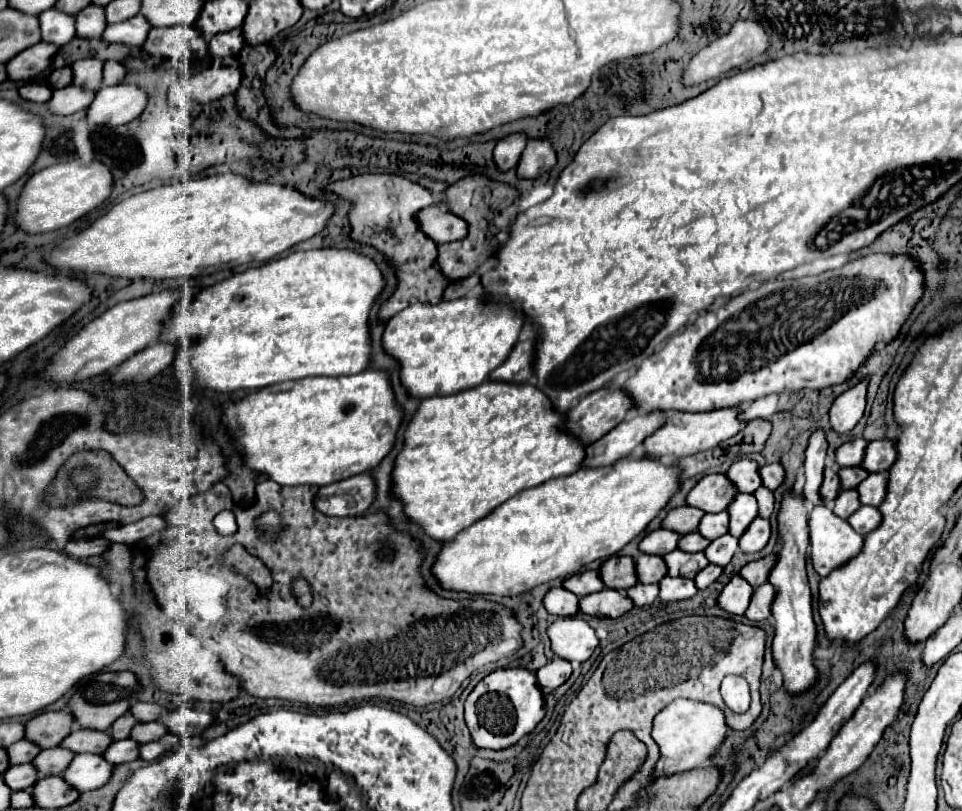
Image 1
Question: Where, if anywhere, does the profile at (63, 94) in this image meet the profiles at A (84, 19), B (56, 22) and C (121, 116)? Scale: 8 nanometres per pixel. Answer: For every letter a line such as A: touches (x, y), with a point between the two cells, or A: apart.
A: apart
B: apart
C: touches (91, 102)

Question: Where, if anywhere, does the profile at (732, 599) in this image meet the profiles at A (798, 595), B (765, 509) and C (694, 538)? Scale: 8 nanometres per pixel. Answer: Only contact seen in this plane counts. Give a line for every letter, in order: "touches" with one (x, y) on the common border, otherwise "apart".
A: apart
B: apart
C: apart

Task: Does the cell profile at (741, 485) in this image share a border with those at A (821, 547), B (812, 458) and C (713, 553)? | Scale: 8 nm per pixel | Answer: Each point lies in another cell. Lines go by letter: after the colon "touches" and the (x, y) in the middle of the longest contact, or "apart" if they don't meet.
A: apart
B: apart
C: apart

